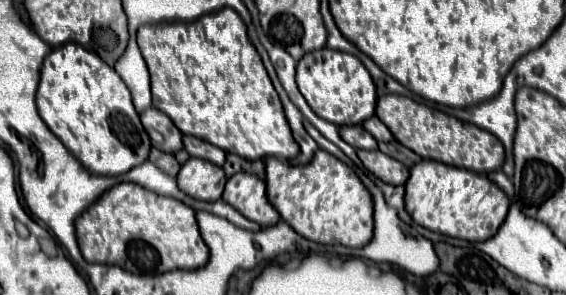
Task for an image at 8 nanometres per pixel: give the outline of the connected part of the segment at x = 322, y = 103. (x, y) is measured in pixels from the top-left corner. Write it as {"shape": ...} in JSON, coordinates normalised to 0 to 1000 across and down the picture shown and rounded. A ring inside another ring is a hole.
{"shape":[[[562,166],[537,186],[523,220],[523,281],[558,390],[590,424],[633,424],[654,403],[664,376],[664,295],[654,247],[625,186],[590,166]],[[611,403],[611,410],[601,410]]]}

